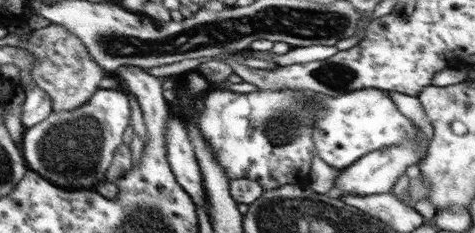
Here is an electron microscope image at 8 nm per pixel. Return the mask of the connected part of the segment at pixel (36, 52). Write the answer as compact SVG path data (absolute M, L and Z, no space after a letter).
M51 23L48 28L32 31L25 48L35 57L31 75L35 84L51 97L52 112L72 111L84 106L99 90L100 81L110 74L102 64L92 59L80 37L68 32L62 25Z

